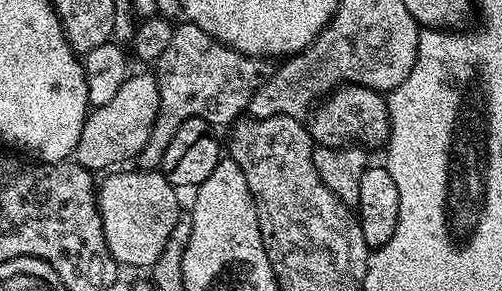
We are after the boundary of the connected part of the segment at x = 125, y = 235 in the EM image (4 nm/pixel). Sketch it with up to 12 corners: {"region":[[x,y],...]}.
{"region":[[158,169],[97,186],[105,244],[120,267],[150,268],[181,216]]}

